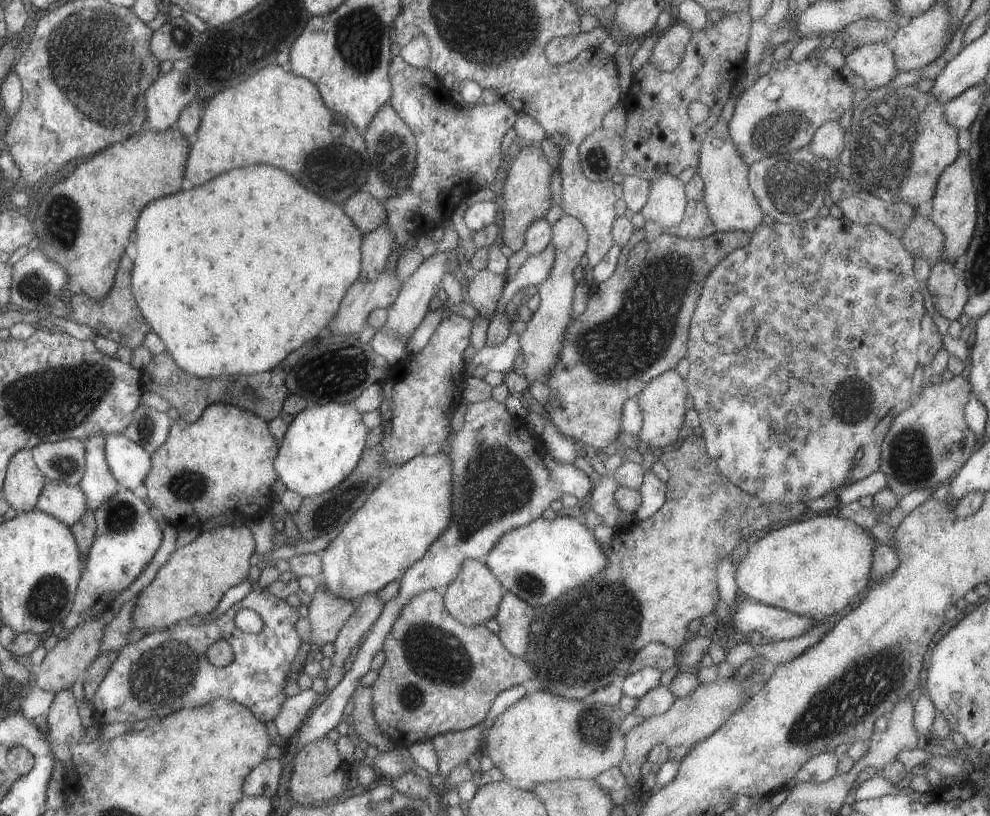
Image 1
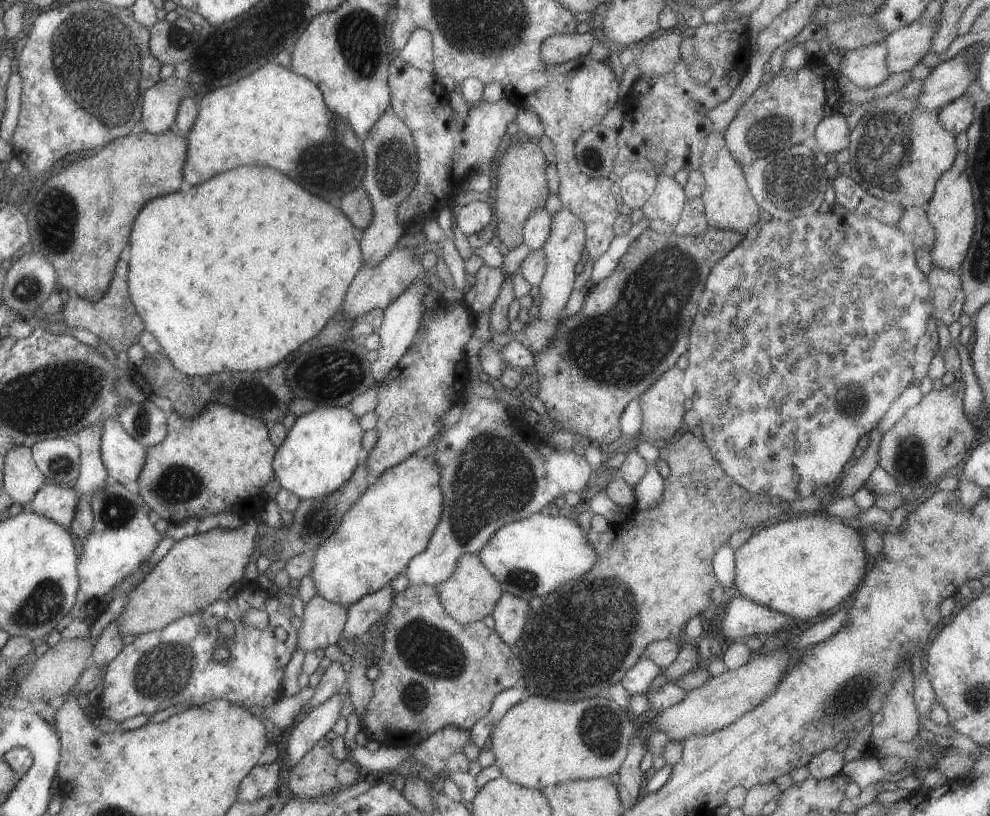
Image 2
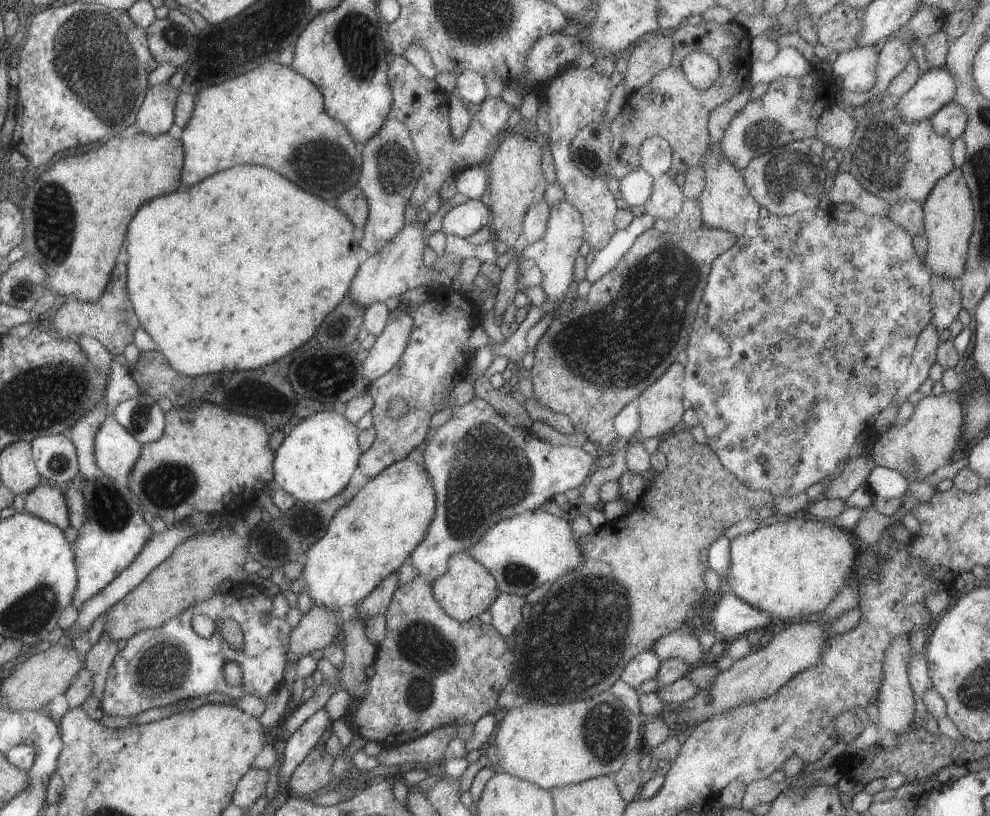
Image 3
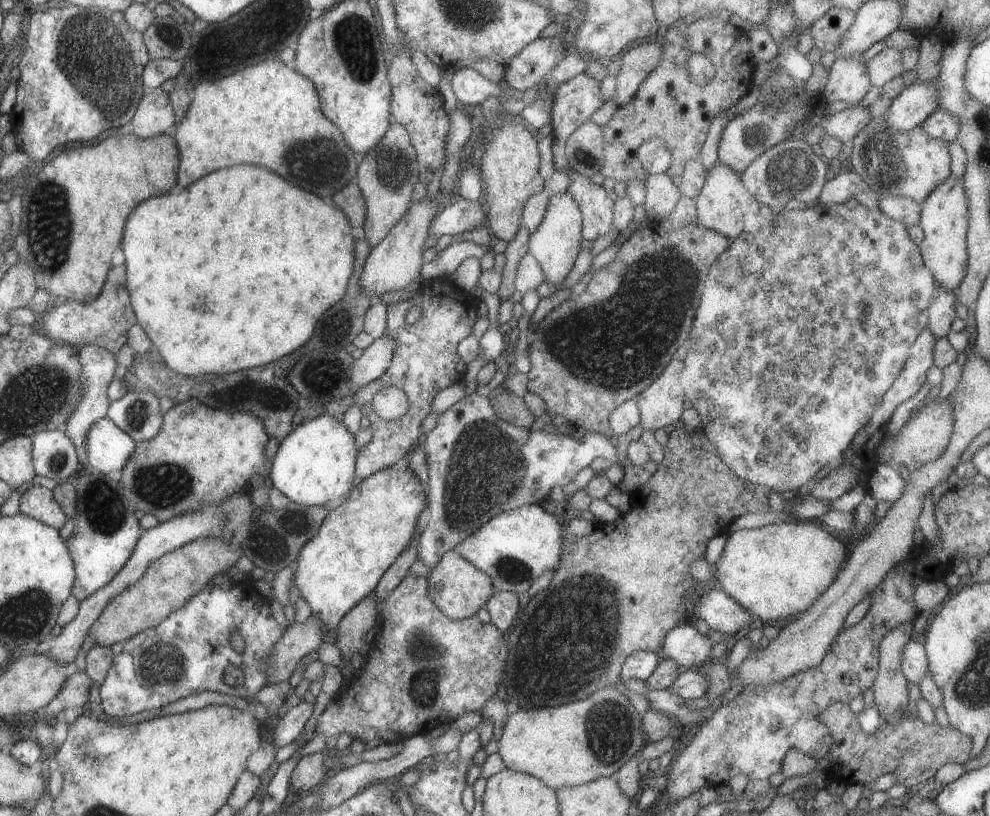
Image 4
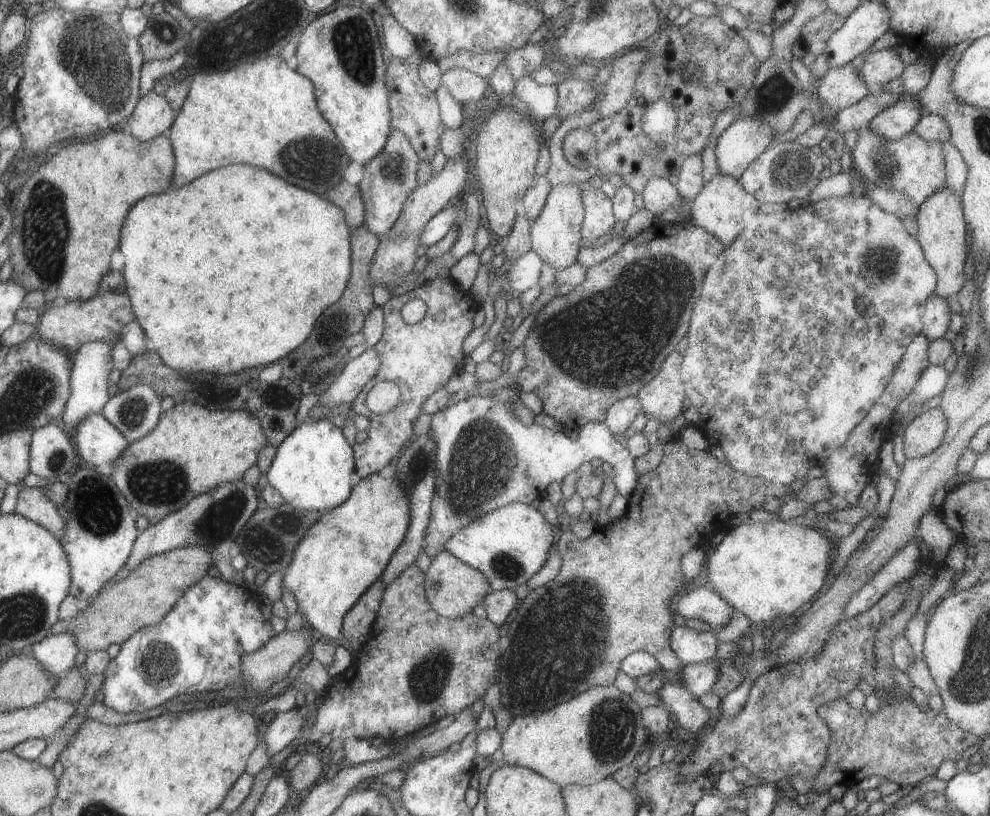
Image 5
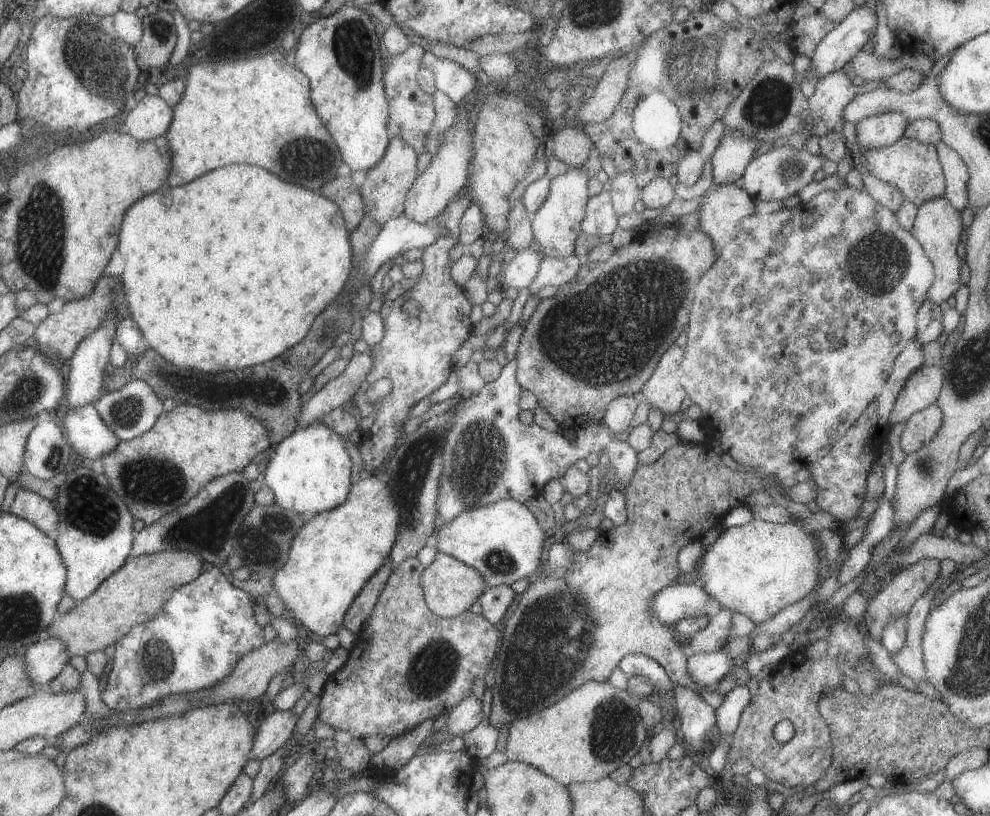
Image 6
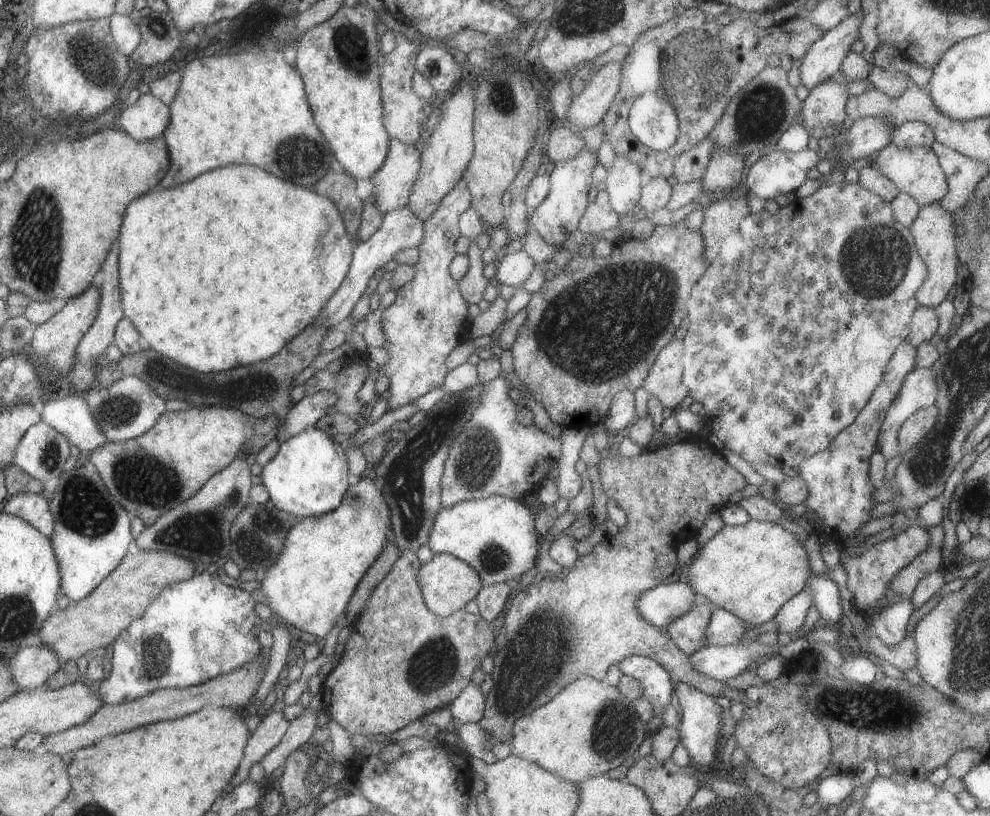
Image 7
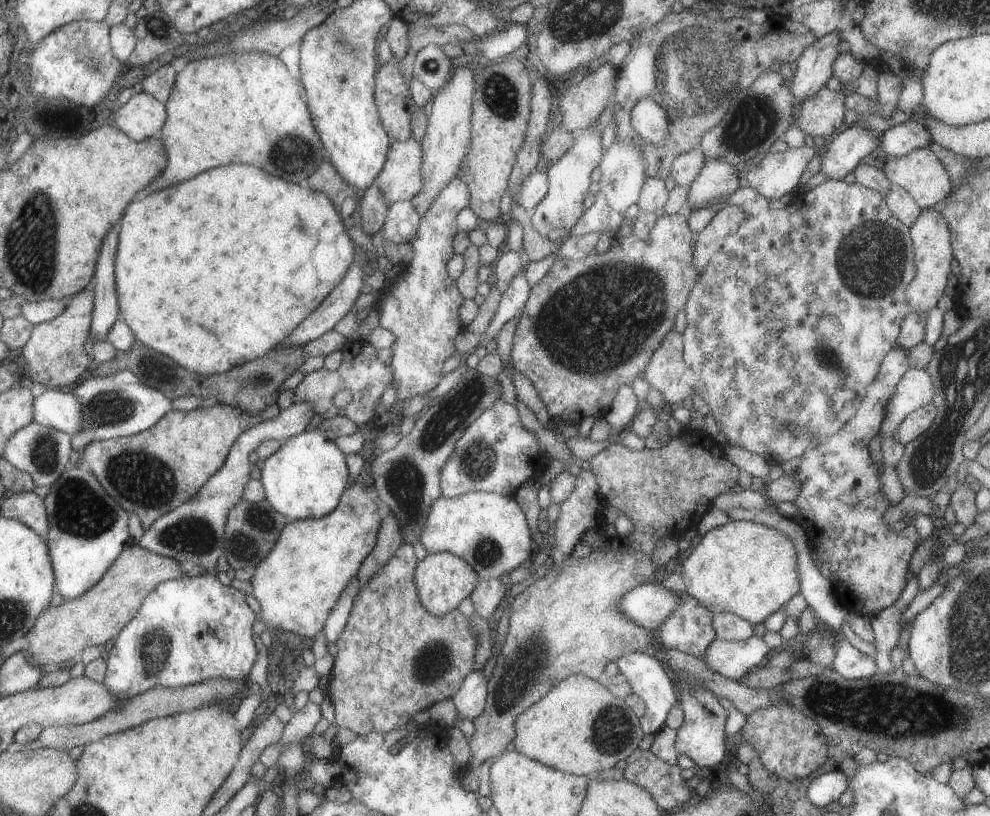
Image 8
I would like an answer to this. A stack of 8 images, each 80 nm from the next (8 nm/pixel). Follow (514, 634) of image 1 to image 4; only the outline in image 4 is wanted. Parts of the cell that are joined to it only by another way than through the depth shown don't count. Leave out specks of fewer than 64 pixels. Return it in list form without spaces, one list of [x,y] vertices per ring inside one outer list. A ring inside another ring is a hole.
[[[498,591],[491,595],[484,608],[490,616],[490,623],[501,632],[511,626],[519,612],[519,598],[509,591]]]

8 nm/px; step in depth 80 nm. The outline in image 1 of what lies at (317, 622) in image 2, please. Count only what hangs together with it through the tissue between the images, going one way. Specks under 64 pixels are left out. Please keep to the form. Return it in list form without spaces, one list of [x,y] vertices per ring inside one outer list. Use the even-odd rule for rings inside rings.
[[[318,579],[314,595],[305,599],[308,608],[308,620],[311,632],[307,643],[309,648],[315,643],[318,648],[322,644],[332,643],[345,620],[356,609],[358,601],[350,601],[330,595],[324,584]]]

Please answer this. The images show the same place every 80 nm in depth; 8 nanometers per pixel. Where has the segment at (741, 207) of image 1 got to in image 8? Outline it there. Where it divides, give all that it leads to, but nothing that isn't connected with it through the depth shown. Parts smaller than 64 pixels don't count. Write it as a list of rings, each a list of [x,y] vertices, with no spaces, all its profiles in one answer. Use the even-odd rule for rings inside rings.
[[[726,205],[715,213],[701,231],[697,231],[693,262],[699,272],[705,268],[709,258],[720,249],[726,239],[730,238],[746,217],[740,206]]]

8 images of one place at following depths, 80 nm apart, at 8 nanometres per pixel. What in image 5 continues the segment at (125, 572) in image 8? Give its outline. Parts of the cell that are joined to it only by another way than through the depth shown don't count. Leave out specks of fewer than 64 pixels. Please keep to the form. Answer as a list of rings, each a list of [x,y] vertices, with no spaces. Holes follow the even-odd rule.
[[[187,545],[150,556],[110,587],[101,588],[92,600],[80,606],[75,617],[55,622],[50,634],[65,631],[74,634],[79,651],[105,650],[113,643],[120,645],[141,627],[157,624],[183,596],[184,590],[203,578],[211,564],[211,553],[199,545]]]

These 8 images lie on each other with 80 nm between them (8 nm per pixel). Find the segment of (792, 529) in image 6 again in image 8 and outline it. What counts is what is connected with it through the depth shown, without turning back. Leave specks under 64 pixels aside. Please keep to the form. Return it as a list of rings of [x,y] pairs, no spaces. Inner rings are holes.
[[[727,521],[699,537],[690,547],[690,556],[681,564],[685,592],[706,606],[712,614],[733,613],[753,626],[777,612],[794,595],[799,593],[796,550],[789,538],[780,530],[751,521]]]

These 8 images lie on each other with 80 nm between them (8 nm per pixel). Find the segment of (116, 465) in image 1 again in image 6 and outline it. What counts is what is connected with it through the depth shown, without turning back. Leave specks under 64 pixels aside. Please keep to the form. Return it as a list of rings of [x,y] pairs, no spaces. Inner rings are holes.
[[[83,405],[74,409],[58,409],[57,417],[61,420],[61,430],[67,442],[74,448],[78,459],[91,462],[110,453],[119,439],[101,420],[93,405]]]

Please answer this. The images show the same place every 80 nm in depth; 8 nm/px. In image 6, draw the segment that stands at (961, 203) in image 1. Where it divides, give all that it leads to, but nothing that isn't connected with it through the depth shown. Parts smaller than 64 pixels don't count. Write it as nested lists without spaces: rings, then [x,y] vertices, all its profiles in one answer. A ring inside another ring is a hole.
[[[943,195],[927,199],[919,205],[916,210],[916,217],[910,233],[919,241],[923,252],[931,261],[934,270],[933,284],[927,289],[926,300],[933,304],[942,306],[945,300],[961,286],[959,282],[959,268],[963,261],[957,256],[957,243],[960,240],[961,212],[957,212],[955,207]]]

